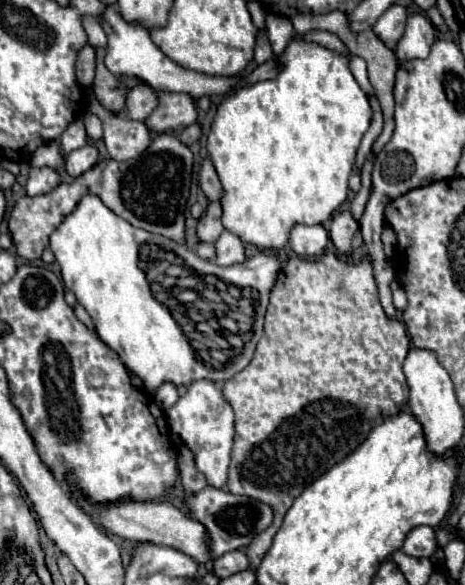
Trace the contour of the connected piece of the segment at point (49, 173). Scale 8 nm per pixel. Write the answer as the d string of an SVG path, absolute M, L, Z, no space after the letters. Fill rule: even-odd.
M29 168L29 178L25 184L25 190L29 196L37 196L41 192L47 192L57 186L57 172L53 168Z

